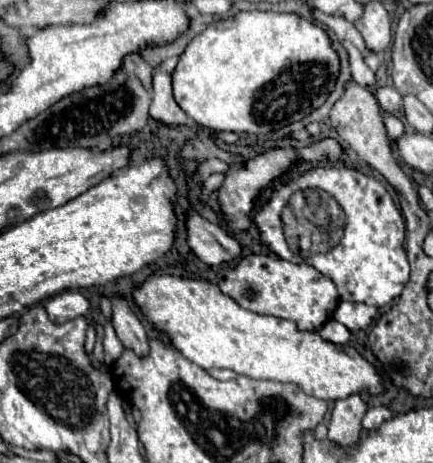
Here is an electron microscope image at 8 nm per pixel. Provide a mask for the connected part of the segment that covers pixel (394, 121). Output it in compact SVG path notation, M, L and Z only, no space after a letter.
M384 116L384 124L386 124L386 130L390 134L392 140L398 140L404 136L404 124L400 118L396 116Z

